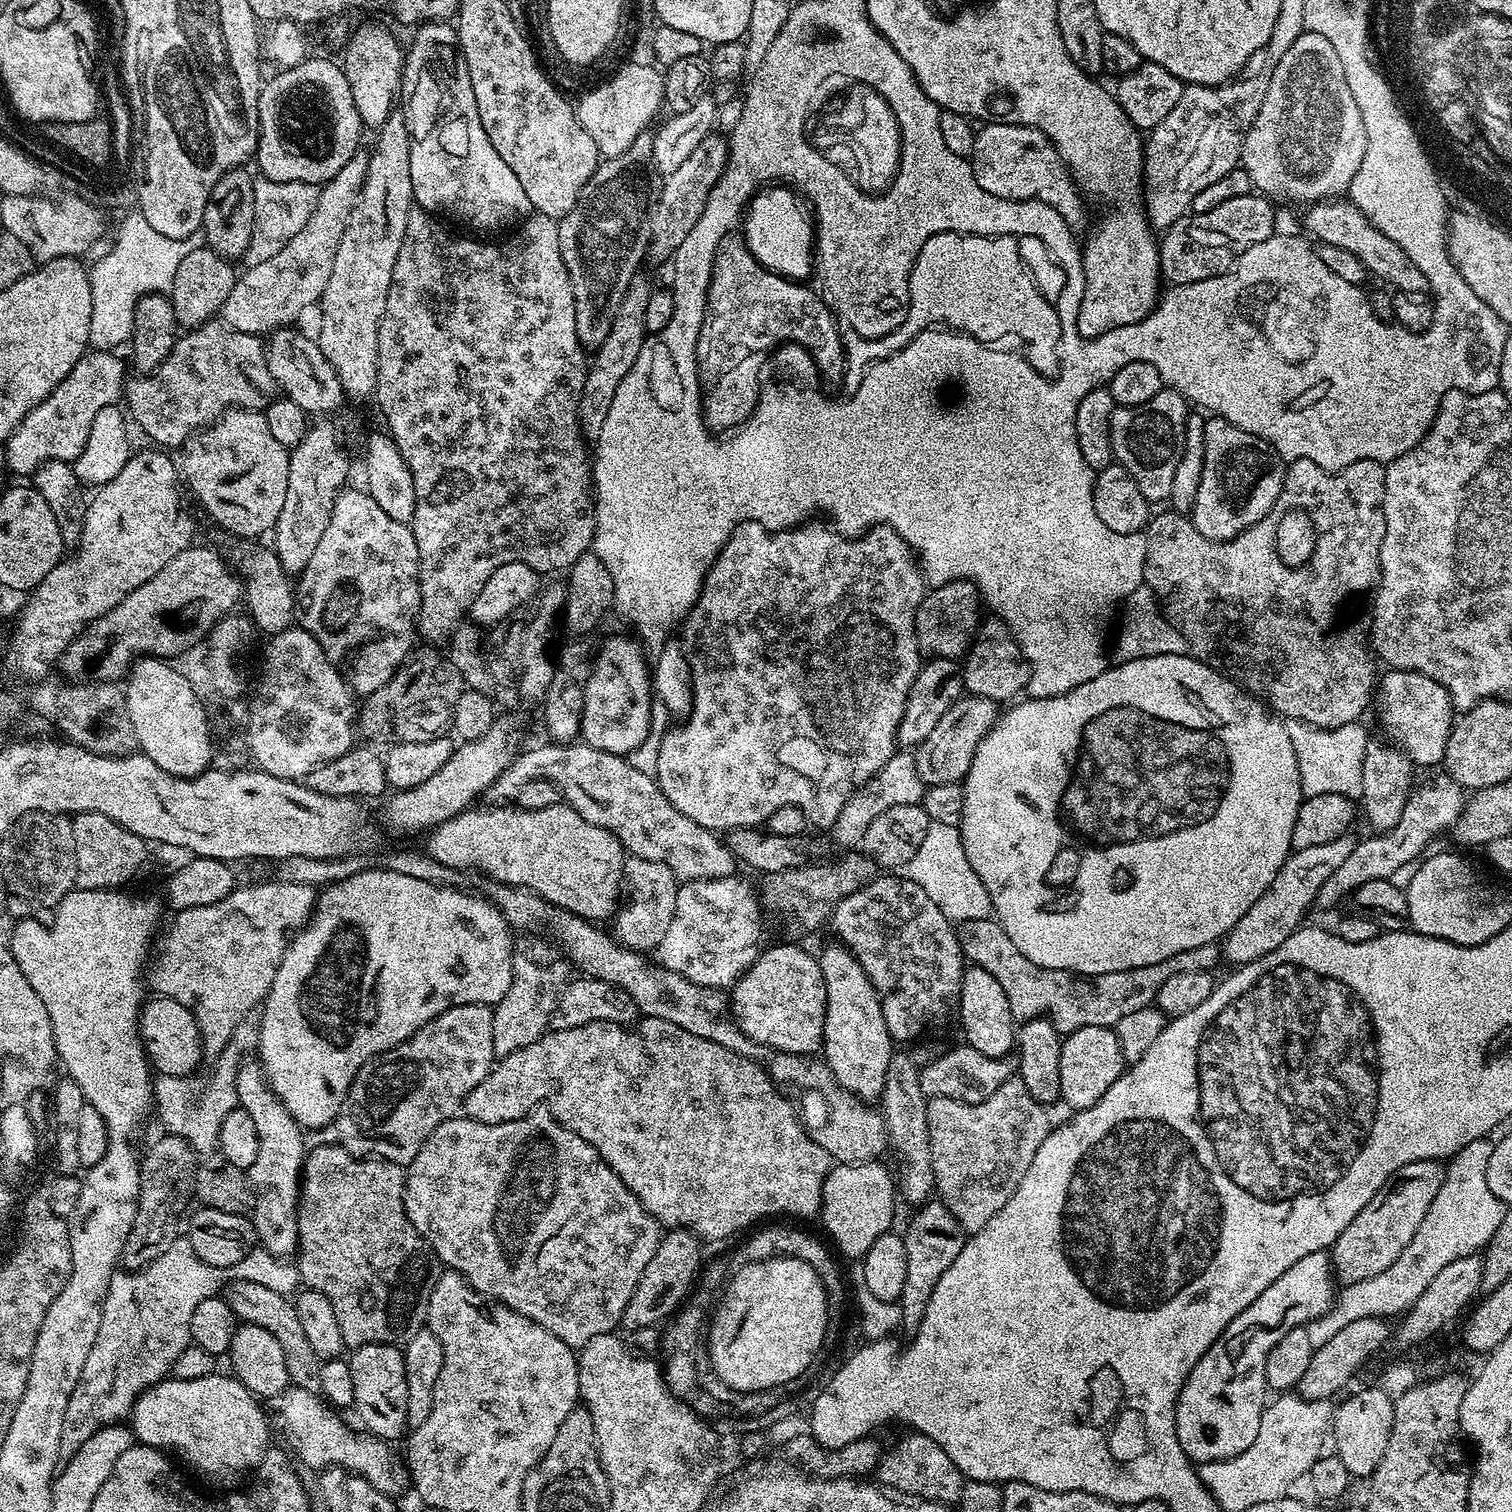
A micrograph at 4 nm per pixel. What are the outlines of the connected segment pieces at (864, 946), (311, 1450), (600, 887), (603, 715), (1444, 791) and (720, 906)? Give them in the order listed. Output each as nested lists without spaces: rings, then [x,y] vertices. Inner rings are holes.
[[[880,874],[838,902],[830,917],[836,927],[835,939],[852,951],[866,970],[882,1002],[888,1033],[893,1041],[916,1040],[931,1032],[944,1032],[957,1023],[966,961],[960,949],[960,937],[953,922],[934,904],[933,899],[909,878],[900,874]]]
[[[289,1386],[275,1401],[280,1411],[280,1424],[284,1432],[292,1436],[292,1444],[300,1455],[303,1467],[319,1470],[333,1466],[344,1469],[349,1474],[366,1478],[370,1486],[382,1490],[382,1494],[393,1498],[399,1497],[399,1492],[406,1488],[406,1468],[398,1457],[392,1453],[393,1445],[381,1440],[378,1436],[365,1435],[365,1440],[355,1436],[348,1429],[343,1415],[337,1414],[317,1393]]]
[[[563,802],[554,806],[546,806],[546,810],[526,810],[519,806],[478,806],[467,812],[459,812],[452,820],[447,820],[438,825],[437,828],[431,829],[427,833],[428,847],[426,852],[438,862],[448,868],[461,870],[461,868],[477,868],[480,872],[485,872],[497,885],[508,885],[514,888],[526,888],[534,895],[540,896],[547,903],[553,904],[558,908],[565,908],[566,911],[572,912],[582,919],[591,922],[603,922],[602,920],[611,921],[615,917],[622,903],[622,885],[624,883],[624,861],[626,853],[621,846],[618,838],[610,834],[610,830],[602,830],[602,826],[594,826],[594,822],[586,822],[578,810],[574,810],[568,804]]]
[[[612,636],[595,653],[580,723],[583,743],[623,757],[642,746],[643,740],[654,728],[653,677],[650,675],[650,664],[649,661],[644,661],[645,649],[629,636]]]
[[[1447,774],[1439,775],[1429,784],[1417,783],[1413,787],[1406,806],[1402,808],[1402,818],[1398,818],[1398,822],[1389,832],[1368,834],[1365,840],[1361,839],[1354,846],[1352,853],[1346,857],[1346,862],[1342,862],[1342,866],[1338,866],[1338,870],[1334,870],[1330,878],[1326,878],[1326,886],[1318,890],[1316,904],[1319,907],[1332,908],[1339,900],[1347,901],[1358,890],[1358,886],[1363,886],[1366,882],[1392,880],[1395,872],[1402,871],[1404,867],[1407,869],[1429,851],[1428,843],[1435,836],[1440,836],[1443,832],[1445,835],[1456,825],[1457,818],[1464,812],[1465,789],[1455,784]]]
[[[733,874],[724,879],[680,884],[674,916],[656,949],[661,967],[699,985],[721,990],[732,987],[750,969],[763,947],[764,912],[757,889],[738,877]]]

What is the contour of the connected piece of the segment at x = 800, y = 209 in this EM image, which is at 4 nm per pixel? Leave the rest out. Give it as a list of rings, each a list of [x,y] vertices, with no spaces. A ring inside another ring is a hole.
[[[766,190],[757,191],[743,217],[742,235],[750,254],[761,266],[779,276],[787,276],[789,280],[804,282],[814,272],[814,220],[807,203],[796,204],[799,198],[799,195],[795,196],[792,204],[788,204],[784,196],[770,196]],[[780,200],[784,200],[784,212],[780,212]]]

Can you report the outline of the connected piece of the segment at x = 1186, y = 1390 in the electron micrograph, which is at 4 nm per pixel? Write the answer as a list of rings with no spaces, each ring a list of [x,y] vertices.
[[[1327,1251],[1306,1254],[1282,1274],[1282,1278],[1274,1278],[1238,1318],[1234,1318],[1222,1330],[1222,1334],[1212,1343],[1210,1350],[1202,1354],[1202,1358],[1190,1370],[1186,1382],[1180,1391],[1180,1397],[1176,1403],[1176,1433],[1182,1450],[1188,1459],[1200,1464],[1209,1464],[1215,1460],[1234,1458],[1247,1450],[1258,1435],[1258,1422],[1262,1422],[1262,1414],[1266,1407],[1264,1392],[1268,1388],[1266,1382],[1266,1358],[1274,1346],[1278,1346],[1278,1338],[1282,1334],[1290,1334],[1290,1330],[1303,1328],[1310,1320],[1316,1320],[1326,1315],[1334,1303],[1334,1273]]]

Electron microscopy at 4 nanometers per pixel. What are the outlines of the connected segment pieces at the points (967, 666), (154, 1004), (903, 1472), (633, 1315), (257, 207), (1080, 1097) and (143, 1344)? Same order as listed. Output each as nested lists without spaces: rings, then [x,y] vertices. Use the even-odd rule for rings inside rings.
[[[995,618],[985,619],[976,629],[972,646],[963,657],[962,671],[964,692],[967,695],[990,698],[997,702],[1015,701],[1027,689],[1028,680],[1032,676],[1032,666],[1022,654],[1014,634],[1004,620]]]
[[[153,995],[141,1007],[140,1040],[144,1044],[144,1053],[148,1055],[149,1065],[159,1074],[188,1078],[202,1064],[198,1022],[194,1022],[194,1014],[190,1014],[182,1002],[169,996]]]
[[[909,1431],[907,1435],[893,1448],[883,1449],[880,1463],[876,1465],[874,1471],[875,1479],[885,1489],[908,1498],[935,1500],[937,1504],[955,1505],[962,1494],[966,1478],[958,1470],[958,1466],[950,1462],[950,1454],[946,1454],[946,1450],[942,1450],[942,1446],[934,1442],[934,1438],[926,1438],[926,1434]]]
[[[669,1229],[663,1235],[658,1250],[650,1258],[649,1265],[644,1269],[642,1278],[639,1279],[638,1286],[634,1288],[630,1302],[623,1311],[621,1327],[625,1331],[645,1331],[646,1327],[656,1323],[659,1325],[679,1309],[699,1277],[700,1246],[698,1243],[700,1242],[696,1234],[689,1229]]]
[[[263,178],[254,183],[254,234],[250,238],[250,246],[245,250],[243,259],[249,265],[266,262],[310,222],[310,214],[314,214],[314,206],[318,202],[320,188],[306,182],[274,182]]]
[[[1082,1026],[1082,1030],[1074,1030],[1063,1037],[1060,1049],[1062,1050],[1060,1100],[1068,1103],[1076,1112],[1094,1106],[1094,1102],[1098,1102],[1098,1098],[1102,1098],[1102,1094],[1106,1094],[1110,1086],[1114,1086],[1114,1082],[1126,1070],[1122,1046],[1118,1046],[1115,1031],[1110,1028]]]
[[[177,1238],[166,1254],[158,1254],[158,1258],[154,1258],[154,1262],[145,1268],[117,1270],[113,1274],[94,1350],[90,1350],[90,1358],[86,1358],[86,1366],[82,1366],[82,1378],[78,1378],[78,1386],[74,1386],[74,1394],[70,1394],[70,1406],[66,1406],[57,1469],[66,1467],[78,1448],[98,1429],[123,1421],[144,1389],[152,1387],[171,1373],[174,1358],[178,1358],[178,1354],[182,1354],[191,1341],[190,1318],[194,1314],[194,1306],[198,1306],[198,1302],[207,1296],[217,1295],[225,1287],[224,1276],[221,1269],[211,1268],[209,1264],[195,1259],[184,1238]]]

